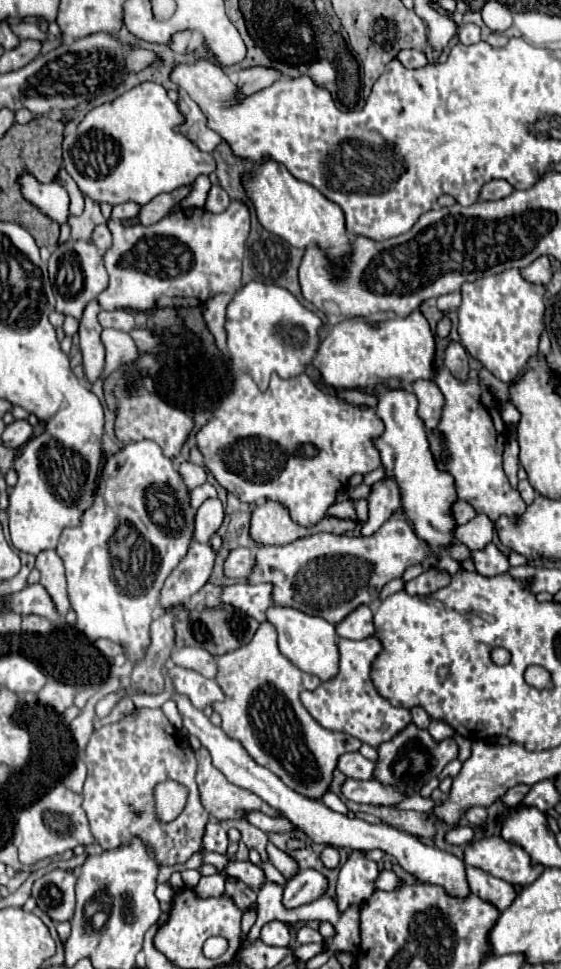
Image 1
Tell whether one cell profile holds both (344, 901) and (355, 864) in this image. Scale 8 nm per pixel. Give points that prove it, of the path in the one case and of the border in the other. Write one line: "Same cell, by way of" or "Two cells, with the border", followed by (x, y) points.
Same cell, by way of (348, 874)

